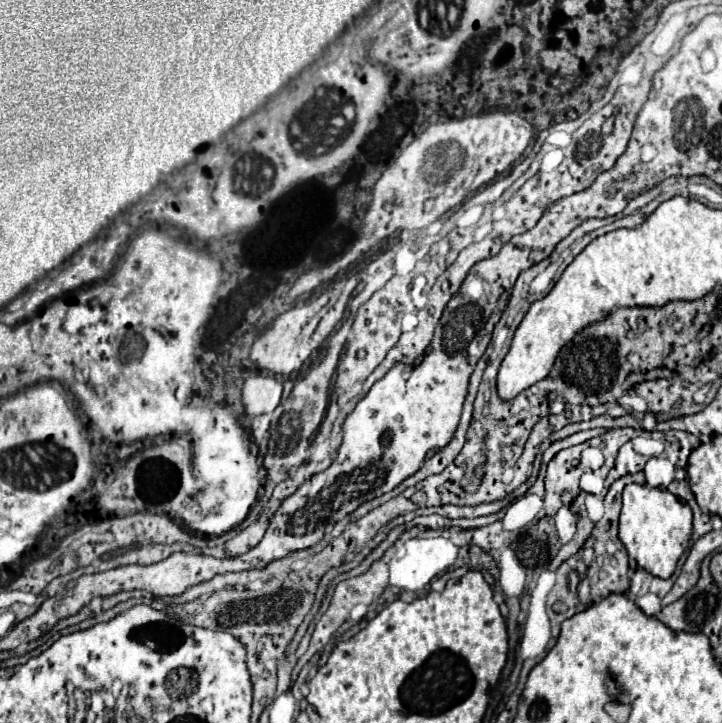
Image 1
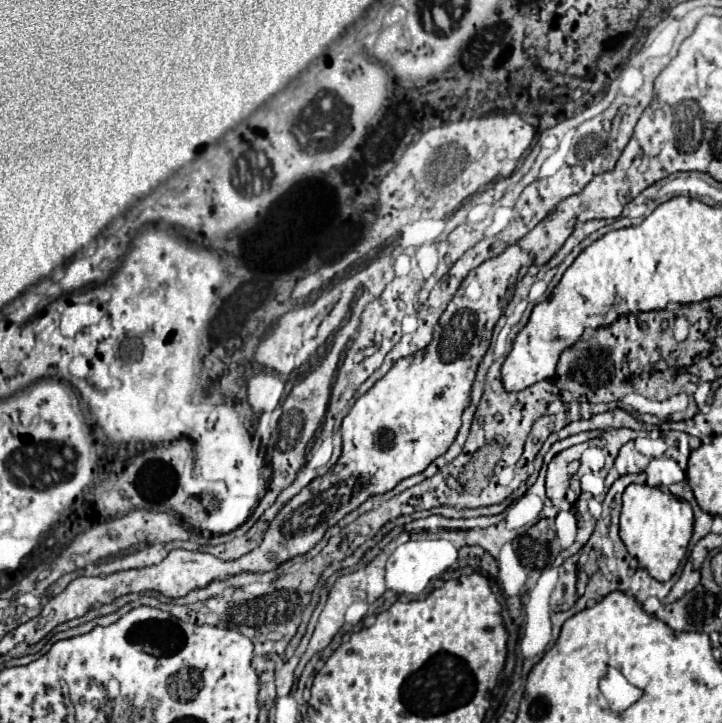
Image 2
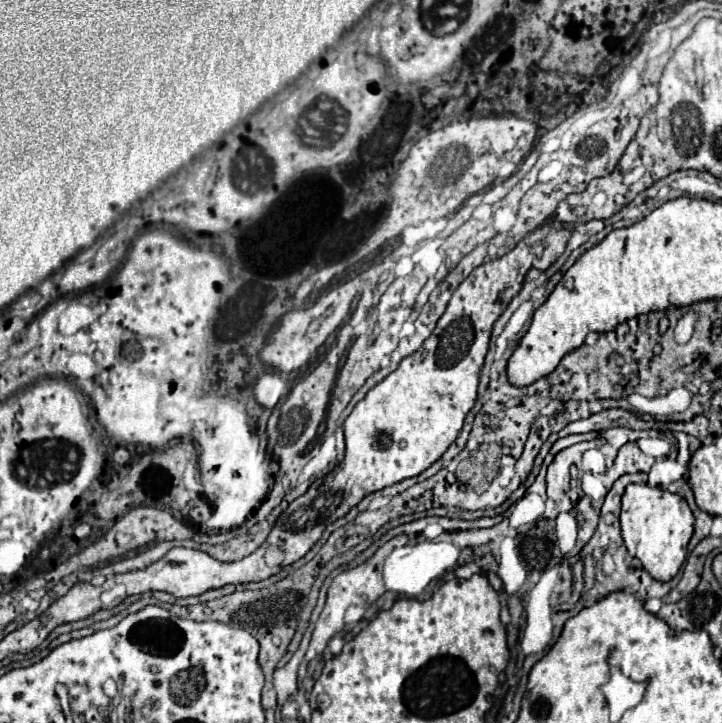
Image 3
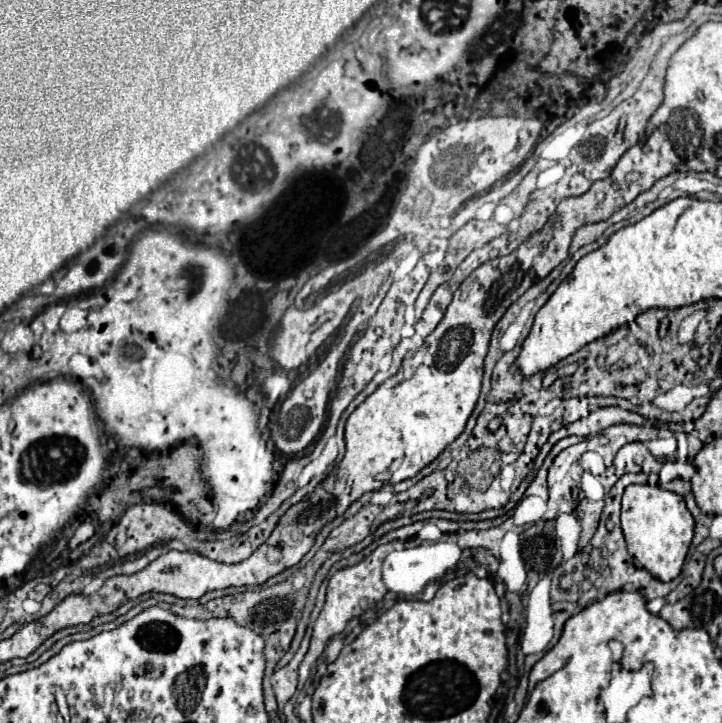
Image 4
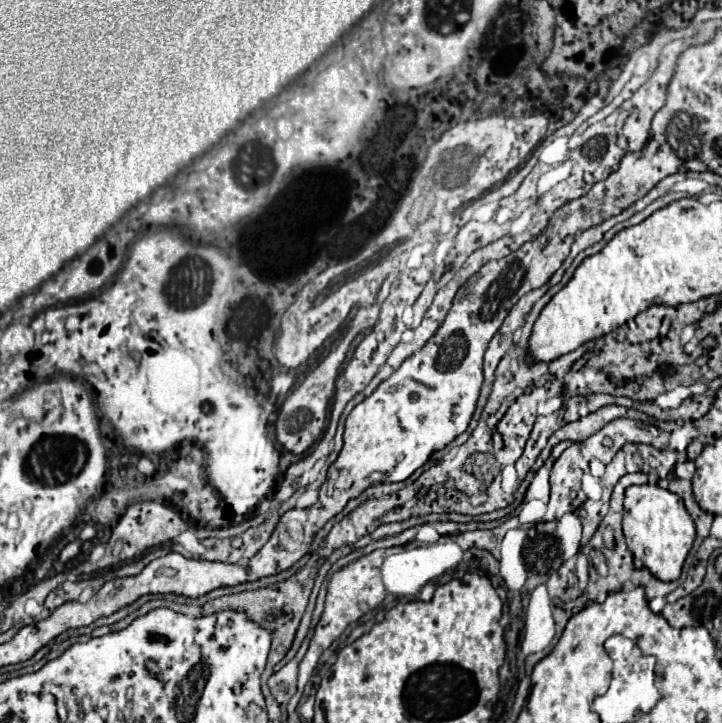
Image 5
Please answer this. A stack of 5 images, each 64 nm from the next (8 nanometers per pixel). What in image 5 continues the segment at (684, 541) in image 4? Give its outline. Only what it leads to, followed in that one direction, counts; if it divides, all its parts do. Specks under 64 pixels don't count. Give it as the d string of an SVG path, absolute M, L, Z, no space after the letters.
M652 484L628 486L624 498L622 528L624 528L628 550L632 552L634 558L638 558L644 564L644 568L648 568L662 582L672 582L680 578L682 564L696 536L696 528L680 496Z

